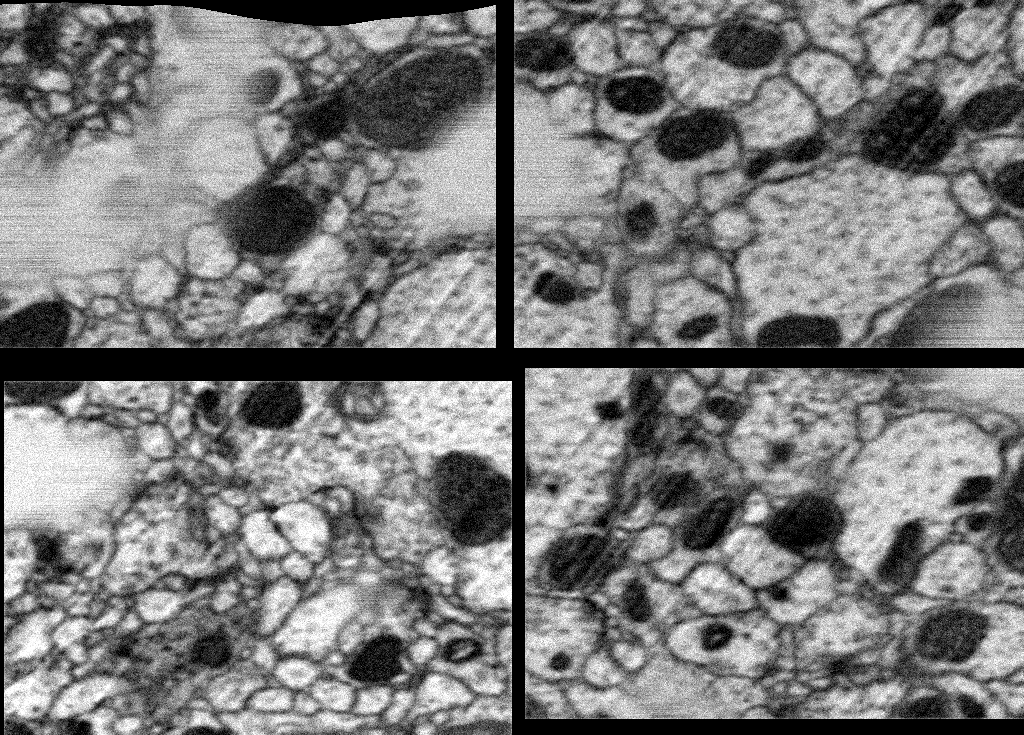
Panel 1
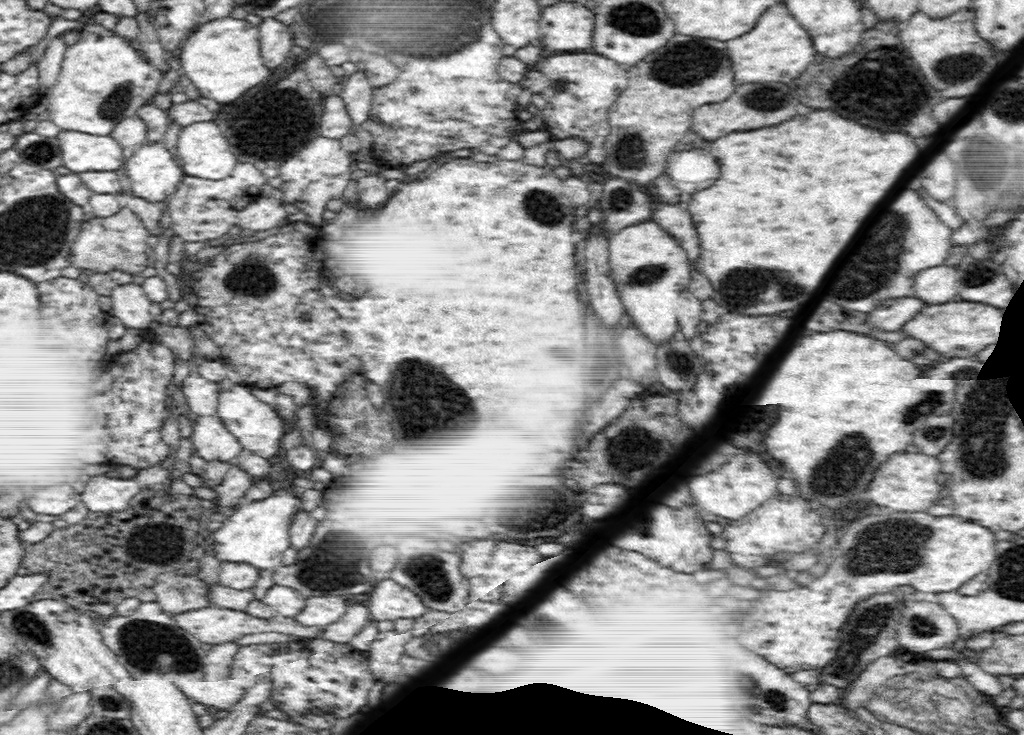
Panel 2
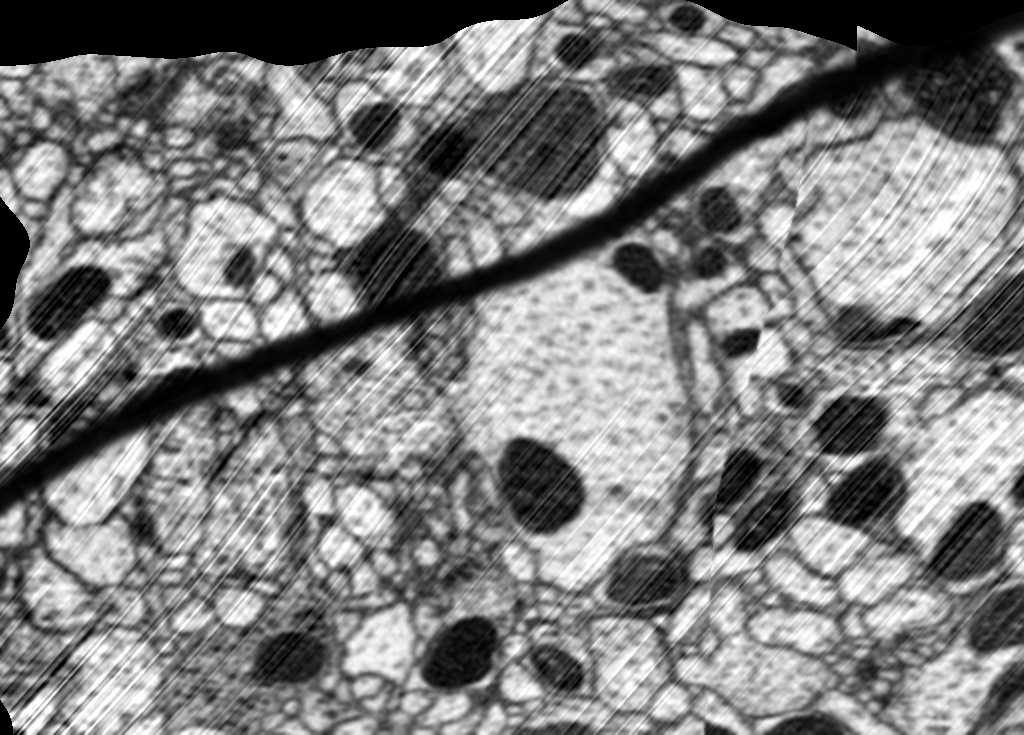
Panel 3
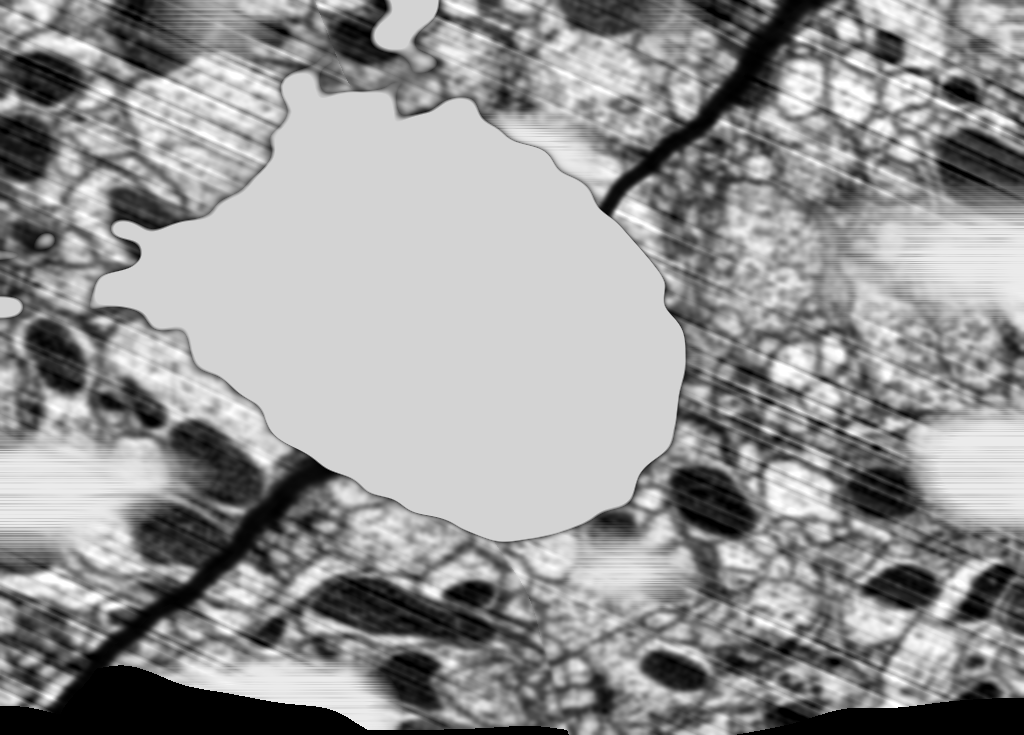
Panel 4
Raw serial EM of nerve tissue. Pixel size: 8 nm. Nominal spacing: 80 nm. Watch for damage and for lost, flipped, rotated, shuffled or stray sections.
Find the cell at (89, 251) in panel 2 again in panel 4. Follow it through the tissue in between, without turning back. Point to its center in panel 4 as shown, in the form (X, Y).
(889, 181)

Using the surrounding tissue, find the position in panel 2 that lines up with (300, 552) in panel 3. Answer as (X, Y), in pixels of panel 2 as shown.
(174, 449)

